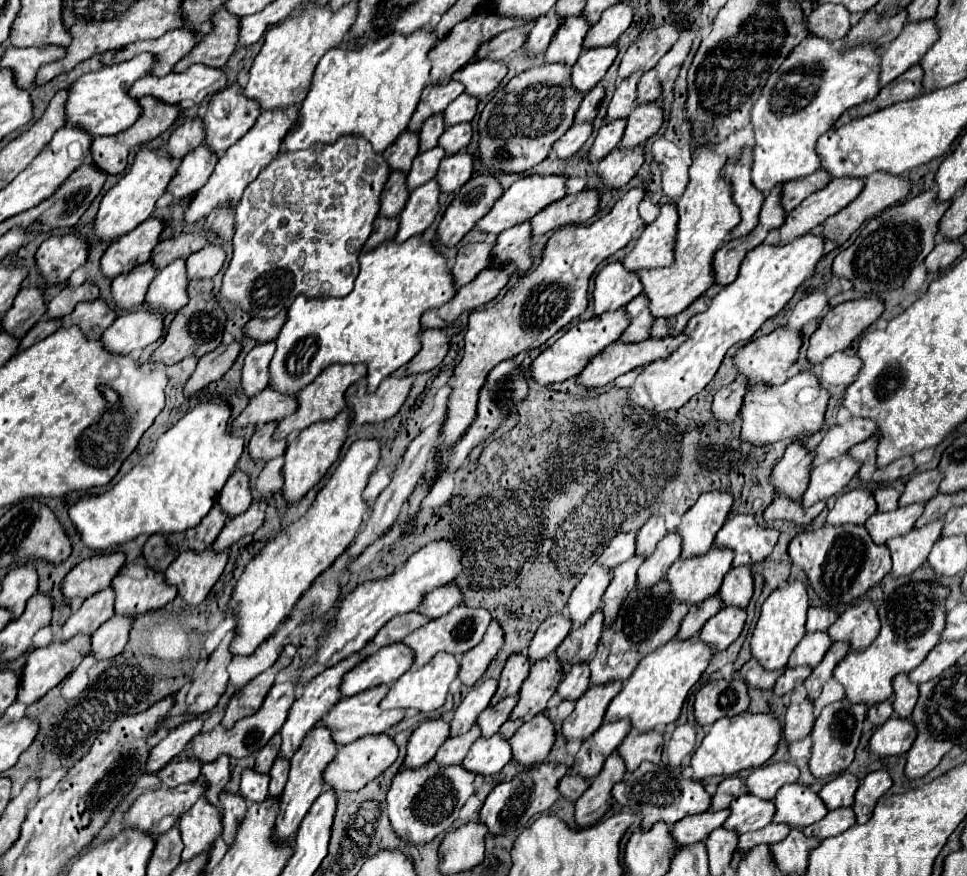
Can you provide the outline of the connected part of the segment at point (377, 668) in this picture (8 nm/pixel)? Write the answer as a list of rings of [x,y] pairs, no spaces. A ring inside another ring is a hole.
[[[391,644],[377,650],[373,656],[361,660],[355,668],[351,668],[339,686],[341,696],[353,696],[363,690],[393,684],[399,676],[403,676],[413,666],[413,652],[405,644]]]

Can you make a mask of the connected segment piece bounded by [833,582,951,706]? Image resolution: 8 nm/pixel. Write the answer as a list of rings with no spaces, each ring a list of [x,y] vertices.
[[[907,582],[897,590],[901,592],[893,592],[879,606],[881,632],[877,640],[861,652],[847,652],[833,670],[833,676],[845,686],[847,700],[853,704],[865,702],[873,706],[889,700],[893,694],[893,678],[899,672],[911,672],[917,668],[925,660],[927,652],[931,652],[941,640],[941,632],[945,630],[945,602],[951,592],[949,586],[941,586],[937,582]]]

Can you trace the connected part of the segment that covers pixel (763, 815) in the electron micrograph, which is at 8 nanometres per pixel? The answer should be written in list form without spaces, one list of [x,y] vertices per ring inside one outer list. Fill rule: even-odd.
[[[743,794],[737,800],[733,800],[731,816],[725,820],[723,828],[735,830],[737,834],[753,832],[763,826],[767,826],[775,816],[775,802],[773,800],[761,800],[753,794]]]

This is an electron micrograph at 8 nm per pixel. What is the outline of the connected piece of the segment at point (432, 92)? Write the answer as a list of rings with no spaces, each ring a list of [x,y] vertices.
[[[449,82],[445,86],[441,84],[429,84],[425,90],[423,90],[423,96],[421,96],[421,102],[409,122],[409,130],[419,130],[421,124],[433,116],[433,114],[439,114],[443,112],[459,94],[463,94],[465,86],[461,82]]]

